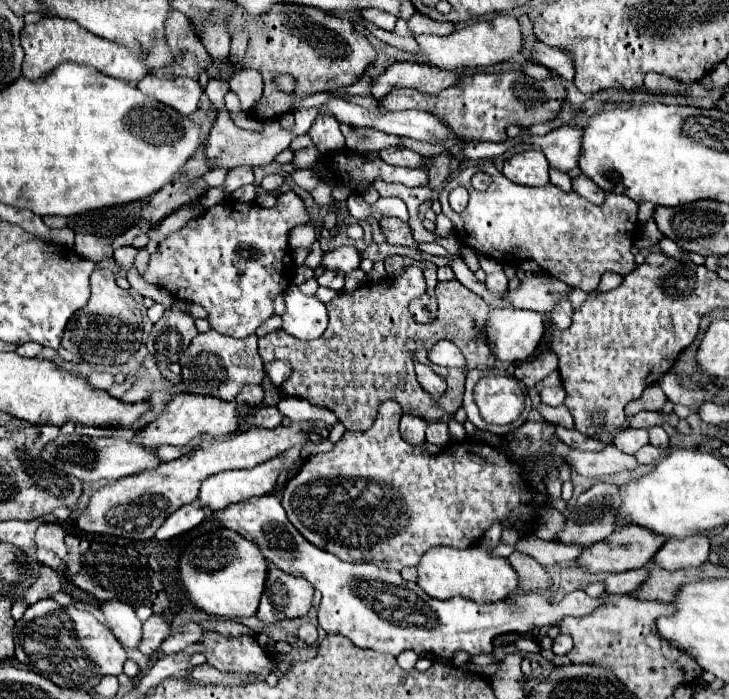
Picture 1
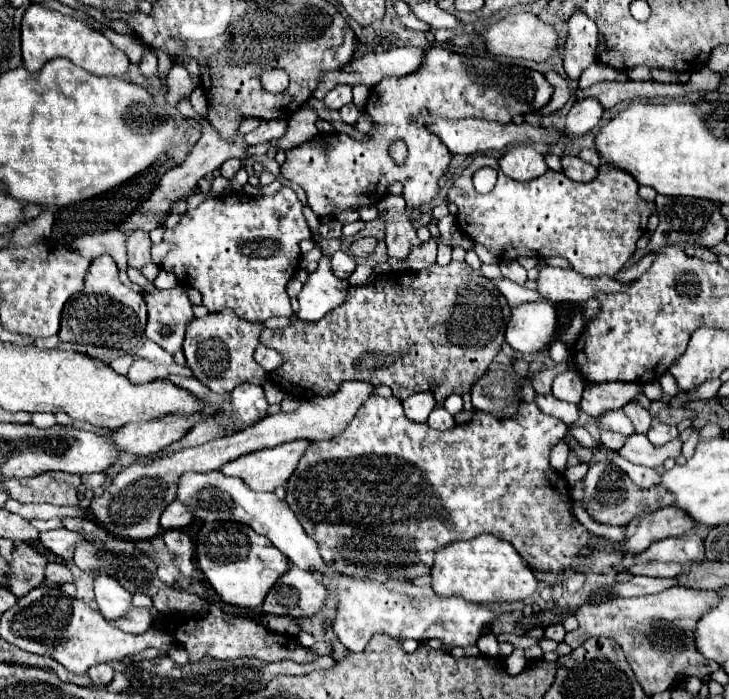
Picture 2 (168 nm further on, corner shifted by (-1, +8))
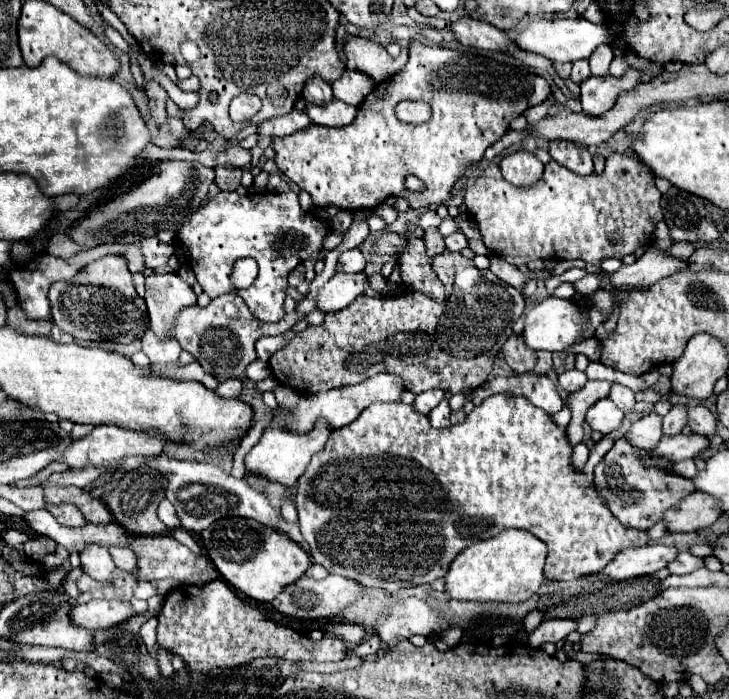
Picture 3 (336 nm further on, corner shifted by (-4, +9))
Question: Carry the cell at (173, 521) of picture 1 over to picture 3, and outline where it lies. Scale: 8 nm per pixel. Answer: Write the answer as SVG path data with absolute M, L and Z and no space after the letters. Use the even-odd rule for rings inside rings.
M164 499L164 501L160 503L160 507L158 507L158 517L160 517L160 521L162 521L168 529L180 527L180 519L178 519L178 515L176 515L176 509L172 507L172 503L170 503L168 499Z

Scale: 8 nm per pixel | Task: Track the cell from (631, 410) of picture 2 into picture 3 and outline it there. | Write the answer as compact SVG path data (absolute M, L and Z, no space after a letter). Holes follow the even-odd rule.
M612 385L612 391L608 395L624 413L634 413L634 405L636 405L636 399L634 399L634 391L628 389L628 387L622 387L622 385Z

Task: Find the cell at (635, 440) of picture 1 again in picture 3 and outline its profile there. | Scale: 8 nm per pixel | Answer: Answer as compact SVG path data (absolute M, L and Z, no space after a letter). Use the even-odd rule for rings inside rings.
M600 399L598 403L594 403L588 413L586 413L586 421L594 431L600 431L602 435L608 435L612 431L616 431L622 421L624 421L624 413L616 407L616 403L612 403L610 399Z

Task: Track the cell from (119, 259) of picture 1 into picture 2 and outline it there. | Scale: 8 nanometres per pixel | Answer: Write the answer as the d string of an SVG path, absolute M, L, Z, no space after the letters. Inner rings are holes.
M133 232L127 238L127 254L129 254L129 266L131 268L143 268L151 262L151 240L147 232Z

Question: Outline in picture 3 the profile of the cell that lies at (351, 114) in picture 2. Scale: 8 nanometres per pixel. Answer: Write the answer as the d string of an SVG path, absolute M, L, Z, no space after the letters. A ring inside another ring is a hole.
M332 101L328 107L306 107L308 117L312 119L314 125L326 125L326 127L344 127L350 125L356 117L356 107Z

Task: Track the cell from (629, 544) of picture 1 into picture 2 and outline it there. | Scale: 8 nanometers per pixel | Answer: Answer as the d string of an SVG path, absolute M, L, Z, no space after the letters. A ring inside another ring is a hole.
M665 506L653 514L637 516L635 520L631 520L627 524L625 546L619 550L623 554L643 552L645 548L649 548L651 542L681 536L695 526L697 526L695 520L689 520L689 516L685 516L685 512L681 512L681 508Z

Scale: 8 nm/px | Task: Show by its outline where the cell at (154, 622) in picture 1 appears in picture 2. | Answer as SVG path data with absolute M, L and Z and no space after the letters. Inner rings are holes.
M131 606L129 612L125 616L121 616L121 620L113 620L111 622L115 628L121 628L125 632L131 632L131 634L143 634L151 628L153 624L153 618L149 614L147 608L137 608L137 606Z

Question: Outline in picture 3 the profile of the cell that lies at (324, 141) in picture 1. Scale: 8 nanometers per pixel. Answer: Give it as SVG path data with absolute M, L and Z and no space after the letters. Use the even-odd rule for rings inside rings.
M344 71L344 75L340 79L336 79L336 83L332 83L332 91L334 91L334 99L344 101L348 105L360 105L364 101L364 97L374 89L376 83L372 83L372 79L368 79L368 75L360 75L358 71Z

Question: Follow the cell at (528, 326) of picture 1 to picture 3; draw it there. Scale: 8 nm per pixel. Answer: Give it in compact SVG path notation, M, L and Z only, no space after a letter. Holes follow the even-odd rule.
M548 297L540 303L534 303L524 317L524 331L522 331L522 339L524 343L534 349L534 351L564 351L568 349L580 335L580 331L586 327L588 315L584 311L580 311L572 301L568 299L558 299L558 297Z

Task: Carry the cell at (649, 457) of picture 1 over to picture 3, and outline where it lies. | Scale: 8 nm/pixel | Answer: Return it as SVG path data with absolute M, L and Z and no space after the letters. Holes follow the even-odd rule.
M674 405L672 411L662 421L662 433L664 435L678 435L684 425L686 425L686 407Z

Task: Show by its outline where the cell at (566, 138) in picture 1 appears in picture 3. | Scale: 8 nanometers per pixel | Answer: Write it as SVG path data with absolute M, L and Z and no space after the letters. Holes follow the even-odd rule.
M652 65L650 71L628 69L622 77L590 77L580 85L580 101L582 111L590 117L602 117L616 103L616 95L620 91L628 91L640 83L642 73L660 73L660 65Z

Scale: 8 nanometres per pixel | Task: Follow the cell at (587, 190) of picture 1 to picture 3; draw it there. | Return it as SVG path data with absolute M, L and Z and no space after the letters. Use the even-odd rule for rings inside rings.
M556 141L556 143L550 143L548 151L554 161L558 161L566 169L572 169L576 175L590 175L594 171L592 155L586 149L576 147L574 143Z

